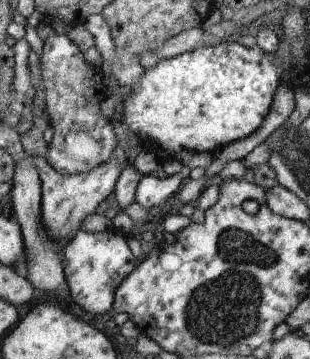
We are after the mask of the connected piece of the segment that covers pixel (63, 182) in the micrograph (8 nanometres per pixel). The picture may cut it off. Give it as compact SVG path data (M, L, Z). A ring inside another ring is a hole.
M111 120L110 124L116 136L116 146L110 153L109 160L102 165L86 173L74 174L62 174L59 170L52 169L46 162L40 168L41 197L39 202L39 221L49 240L56 242L56 244L62 244L62 242L70 240L80 230L80 224L90 214L94 214L98 204L110 192L113 192L116 177L119 175L121 166L126 161L133 164L135 157L141 150L147 149L149 153L153 153L156 164L163 162L156 156L156 150L160 148L160 144L154 144L150 138L147 139L142 134L134 134L126 124L119 120Z

